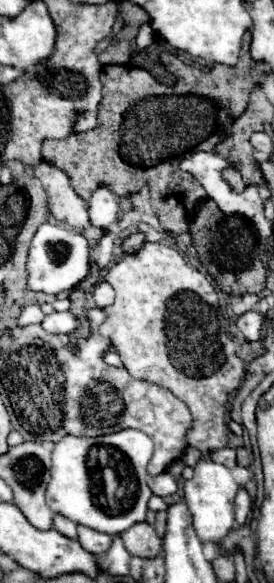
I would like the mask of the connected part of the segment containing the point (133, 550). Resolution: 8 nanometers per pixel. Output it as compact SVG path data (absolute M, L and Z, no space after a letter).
M136 523L128 531L124 531L120 537L130 555L154 559L156 555L162 553L162 539L156 535L154 527L148 523Z

